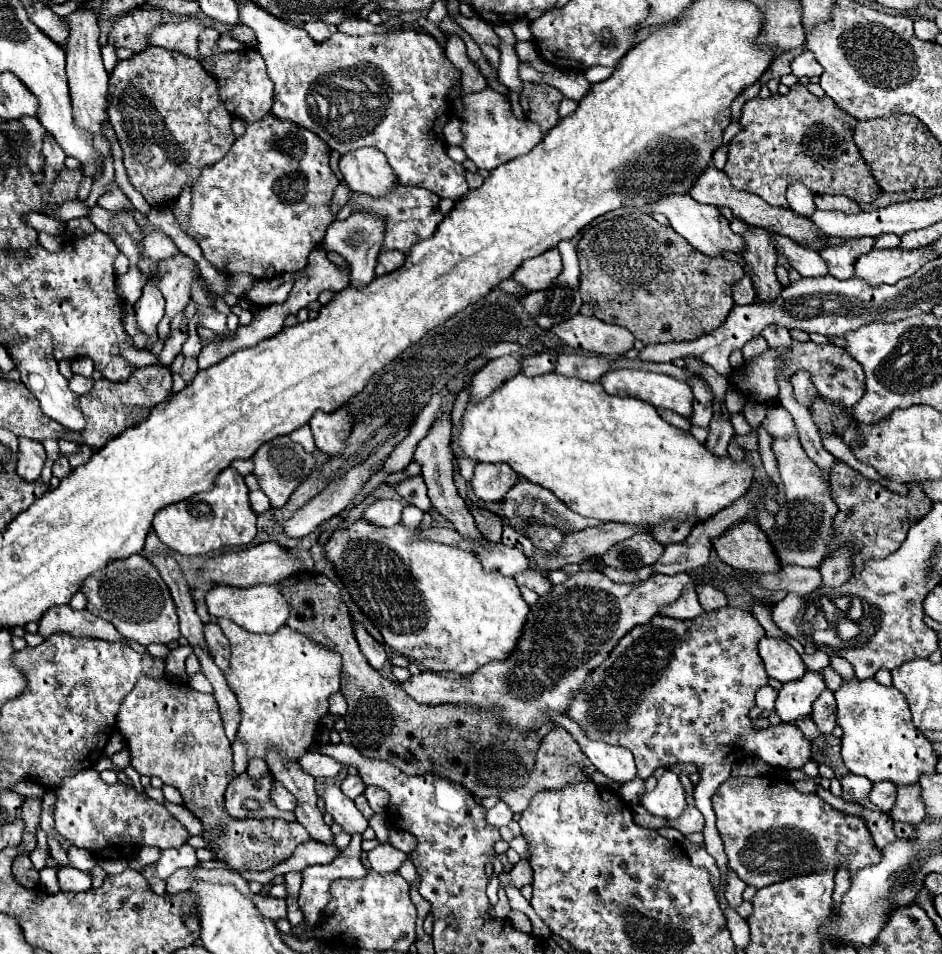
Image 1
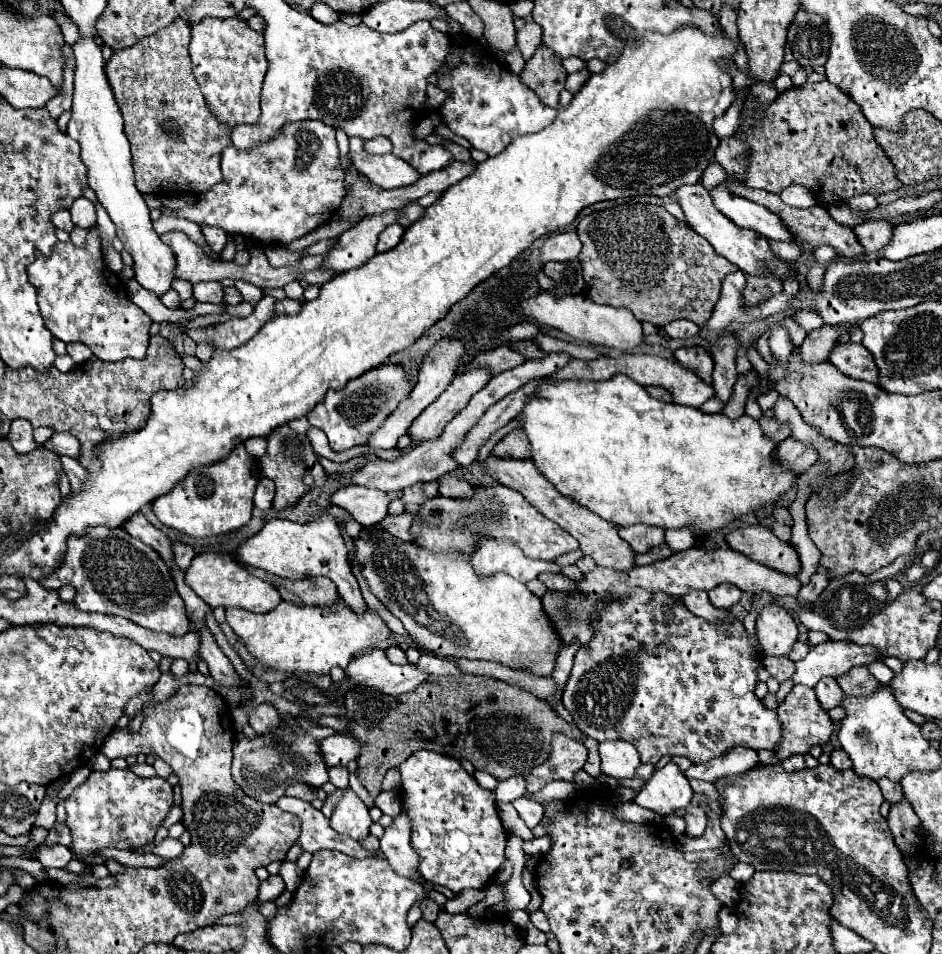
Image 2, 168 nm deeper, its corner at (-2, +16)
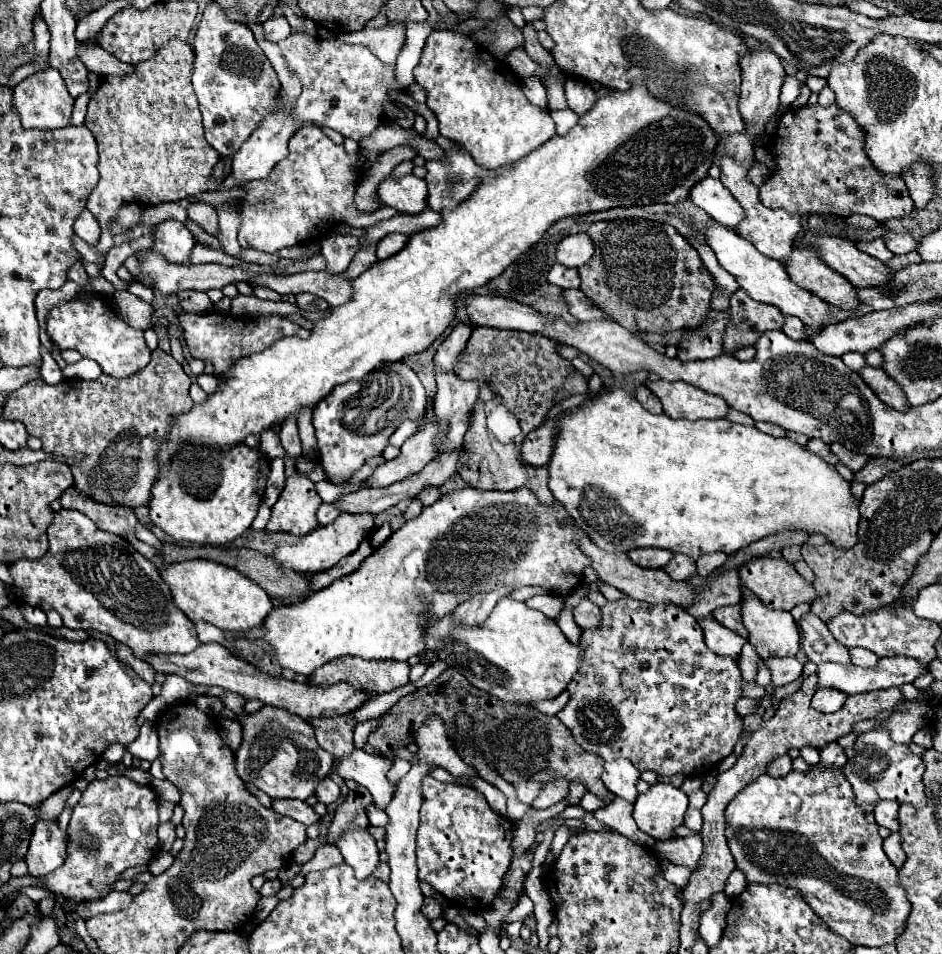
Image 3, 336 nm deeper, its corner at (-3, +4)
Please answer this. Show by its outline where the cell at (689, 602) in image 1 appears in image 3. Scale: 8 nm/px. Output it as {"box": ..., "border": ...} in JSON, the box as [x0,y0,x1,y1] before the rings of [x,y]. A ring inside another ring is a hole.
{"box":[699,620,747,658],"border":[[[701,620],[699,622],[703,632],[705,632],[705,644],[711,652],[719,654],[719,656],[727,656],[727,658],[737,658],[743,644],[747,640],[743,640],[741,636],[737,636],[735,632],[729,632],[727,628],[723,628],[717,620]]]}

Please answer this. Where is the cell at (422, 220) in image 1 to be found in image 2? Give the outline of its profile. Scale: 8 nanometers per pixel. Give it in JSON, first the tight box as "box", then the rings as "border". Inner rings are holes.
{"box":[398,202,426,228],"border":[[[412,202],[412,204],[408,204],[408,206],[404,206],[404,208],[400,210],[398,224],[402,224],[404,228],[408,228],[408,226],[414,224],[416,220],[420,220],[420,218],[424,216],[424,212],[426,212],[424,206],[420,206],[418,202]]]}

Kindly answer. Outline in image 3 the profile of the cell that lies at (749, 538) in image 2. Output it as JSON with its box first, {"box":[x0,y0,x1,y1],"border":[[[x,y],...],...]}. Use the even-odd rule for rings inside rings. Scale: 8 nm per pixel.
{"box":[739,558,815,612],"border":[[[755,558],[751,562],[747,562],[743,568],[739,568],[739,578],[743,580],[743,584],[769,608],[773,610],[785,610],[791,612],[797,604],[811,604],[815,600],[815,588],[805,582],[799,572],[787,564],[785,560],[775,560],[775,558]]]}

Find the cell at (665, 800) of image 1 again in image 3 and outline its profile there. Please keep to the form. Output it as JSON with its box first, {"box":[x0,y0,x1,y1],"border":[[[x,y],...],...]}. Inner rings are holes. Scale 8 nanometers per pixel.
{"box":[633,782,689,840],"border":[[[659,782],[637,796],[633,804],[633,820],[639,830],[655,840],[669,840],[675,836],[675,828],[683,824],[687,806],[689,800],[679,788]]]}

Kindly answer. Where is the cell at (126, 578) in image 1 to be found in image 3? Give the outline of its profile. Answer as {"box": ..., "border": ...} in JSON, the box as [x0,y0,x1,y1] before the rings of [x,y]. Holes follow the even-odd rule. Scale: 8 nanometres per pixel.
{"box":[9,510,199,660],"border":[[[59,510],[47,528],[49,552],[39,560],[15,560],[9,564],[13,576],[13,594],[17,602],[39,606],[41,610],[57,610],[65,628],[97,630],[115,642],[131,648],[133,656],[145,660],[149,654],[189,654],[199,646],[195,624],[173,604],[169,586],[159,576],[153,562],[141,556],[125,538],[101,532],[93,520],[77,510]]]}

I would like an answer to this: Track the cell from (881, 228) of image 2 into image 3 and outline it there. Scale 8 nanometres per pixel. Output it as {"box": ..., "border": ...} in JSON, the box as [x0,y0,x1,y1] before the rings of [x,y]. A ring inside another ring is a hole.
{"box":[857,238,893,262],"border":[[[877,238],[877,240],[873,240],[873,242],[865,242],[865,244],[857,244],[857,246],[859,246],[865,254],[869,254],[869,256],[881,260],[881,262],[889,262],[889,260],[893,258],[893,252],[887,250],[883,238]]]}

